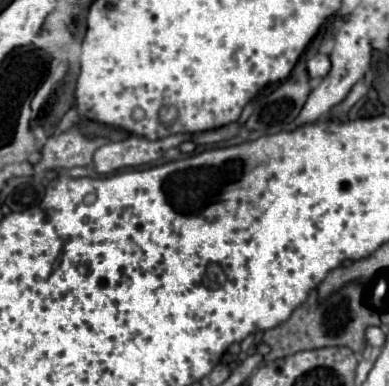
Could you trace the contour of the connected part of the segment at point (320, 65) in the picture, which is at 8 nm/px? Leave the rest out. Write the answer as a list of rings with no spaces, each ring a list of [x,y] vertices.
[[[317,53],[313,55],[309,61],[307,61],[307,71],[309,71],[309,77],[325,77],[331,69],[331,59],[329,55],[323,55],[323,53]]]

